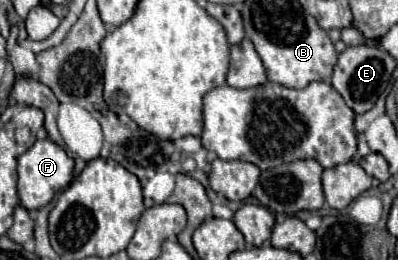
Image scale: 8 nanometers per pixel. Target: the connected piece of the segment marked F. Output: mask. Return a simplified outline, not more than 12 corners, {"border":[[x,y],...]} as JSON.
{"border":[[50,139],[18,157],[18,199],[48,205],[74,161]]}

